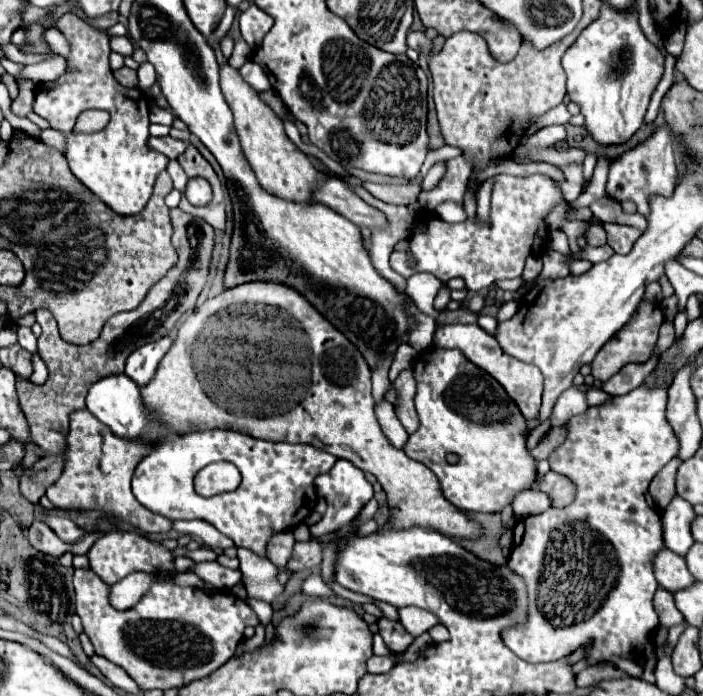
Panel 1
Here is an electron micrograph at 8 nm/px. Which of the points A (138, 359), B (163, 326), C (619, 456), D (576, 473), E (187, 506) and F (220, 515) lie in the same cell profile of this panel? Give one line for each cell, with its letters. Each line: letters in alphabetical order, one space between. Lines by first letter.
A
B
C D
E F

